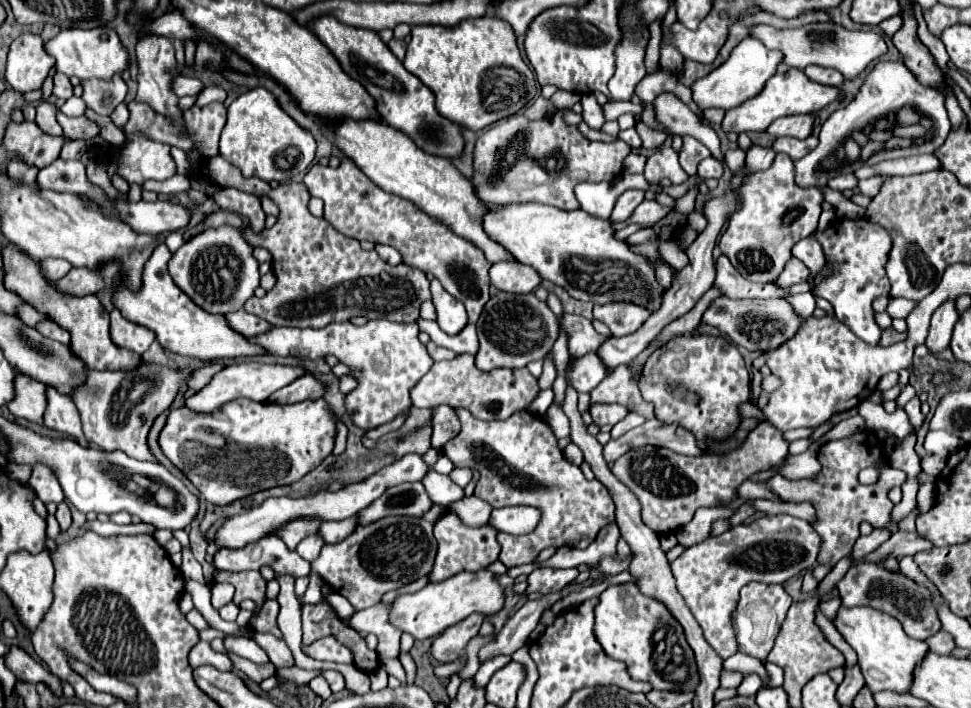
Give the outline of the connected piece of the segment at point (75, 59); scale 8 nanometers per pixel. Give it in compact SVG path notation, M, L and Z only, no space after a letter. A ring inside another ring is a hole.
M68 28L62 30L58 36L54 36L52 40L48 40L44 48L50 56L54 56L58 72L64 72L70 78L76 76L80 80L90 80L90 78L108 80L114 74L126 72L132 64L128 48L110 28Z

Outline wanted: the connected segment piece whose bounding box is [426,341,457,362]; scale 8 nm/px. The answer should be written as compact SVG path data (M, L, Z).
M431 341L426 345L426 348L435 362L446 359L452 359L457 356L455 352L448 350L446 348L439 347Z

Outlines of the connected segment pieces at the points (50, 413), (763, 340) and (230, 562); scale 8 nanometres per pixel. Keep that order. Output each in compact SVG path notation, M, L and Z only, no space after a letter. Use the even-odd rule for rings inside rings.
M46 388L46 398L48 398L48 406L44 412L44 424L58 432L72 436L82 446L88 446L88 442L82 434L80 416L78 416L78 410L76 410L72 398L60 394L56 388Z
M716 298L712 306L704 312L702 316L704 324L716 326L720 332L726 332L726 336L736 344L746 350L774 350L782 342L794 336L794 332L800 326L800 318L792 312L790 304L782 298L768 298L768 300L732 300L732 310L726 310L724 298Z
M278 536L260 538L260 542L252 542L240 550L220 548L214 554L214 566L218 570L230 572L260 570L262 566L270 566L274 574L288 574L292 578L308 576L310 572L310 564L294 550L288 550L288 546Z

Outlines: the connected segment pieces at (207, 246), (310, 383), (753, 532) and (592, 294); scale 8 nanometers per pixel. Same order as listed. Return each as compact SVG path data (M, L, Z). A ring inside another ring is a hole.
M224 224L218 228L206 228L172 254L168 270L174 284L186 292L200 308L212 314L228 314L240 310L260 286L258 260L254 258L252 250L254 248L248 246L242 230L234 226Z
M304 374L304 376L296 378L292 384L276 390L276 394L272 394L268 398L268 402L272 402L272 404L296 404L302 400L322 398L322 394L324 394L322 382L318 382L312 374Z
M766 514L752 524L738 524L720 536L710 536L708 540L686 548L670 562L670 570L676 578L678 592L704 630L706 642L722 660L726 660L738 650L730 614L738 602L740 588L752 580L784 584L788 578L814 566L818 552L820 536L806 520L788 514Z
M508 204L484 218L486 234L502 244L520 264L532 266L544 280L562 286L572 298L592 304L636 302L656 312L664 290L652 274L652 260L632 252L626 240L614 238L610 220L594 218L584 210L558 210L546 204Z

